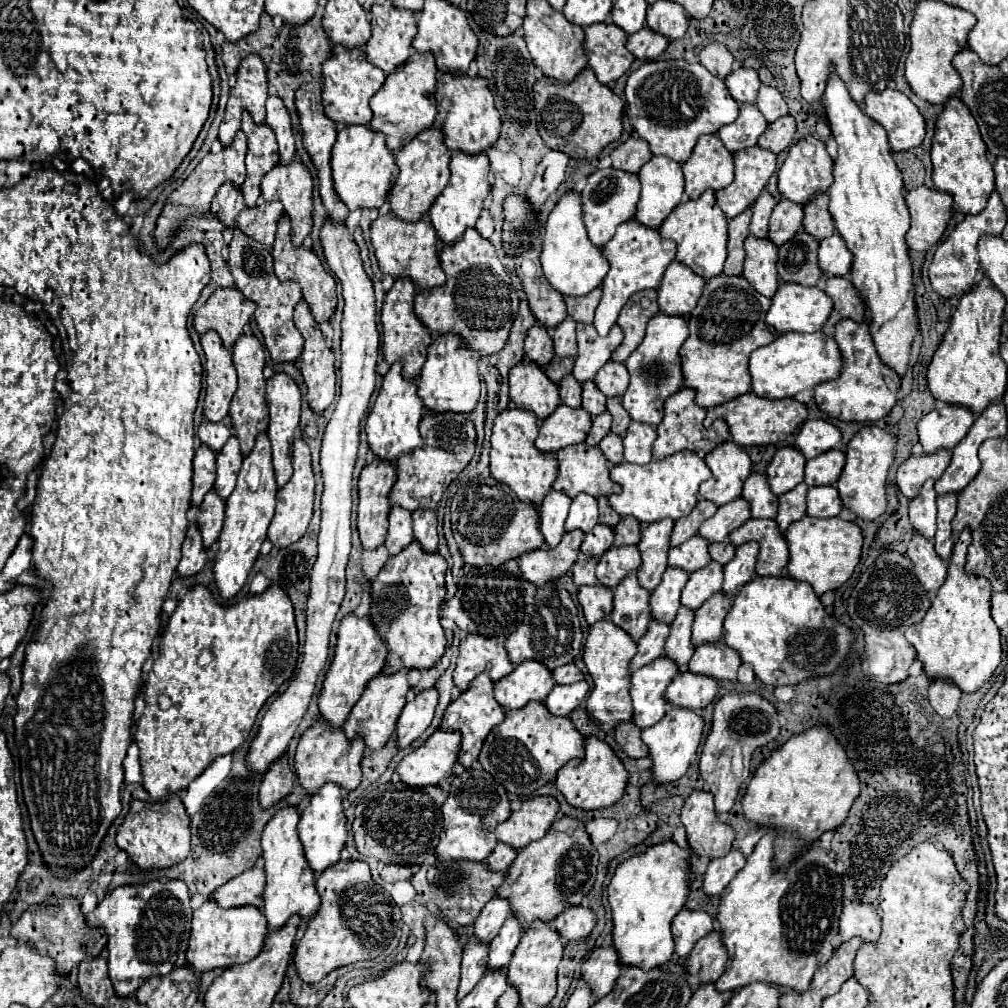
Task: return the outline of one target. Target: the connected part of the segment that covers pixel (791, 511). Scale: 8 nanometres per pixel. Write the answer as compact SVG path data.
M799 483L795 489L791 489L789 493L781 495L779 497L779 513L775 517L777 525L779 525L779 531L785 533L787 527L801 519L803 517L803 511L805 511L805 495L807 495L807 485L805 483Z

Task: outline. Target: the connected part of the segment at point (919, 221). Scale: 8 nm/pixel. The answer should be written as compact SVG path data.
M919 187L913 189L905 195L909 213L911 213L911 229L907 233L907 245L913 251L927 251L929 247L933 247L935 243L939 243L939 239L943 237L943 231L947 229L947 223L951 219L951 207L953 207L953 197L935 189L927 189L927 187Z

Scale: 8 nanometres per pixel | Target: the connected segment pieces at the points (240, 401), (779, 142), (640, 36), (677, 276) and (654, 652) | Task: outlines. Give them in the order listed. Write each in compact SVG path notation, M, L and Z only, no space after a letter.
M241 335L237 343L231 349L233 353L233 367L237 369L239 387L231 399L229 417L233 421L233 433L239 439L241 453L247 455L251 447L255 445L255 439L259 433L267 431L269 415L267 415L267 403L265 403L265 379L263 379L263 367L265 367L265 353L255 335Z
M785 115L775 123L767 125L763 135L759 137L759 147L769 149L773 153L781 153L791 145L793 135L795 135L795 119L791 115Z
M643 27L643 31L629 35L627 49L641 61L653 61L655 57L659 57L665 51L667 43L669 41L663 39L663 35L651 31L649 27Z
M673 261L665 271L665 281L657 289L659 311L665 315L687 317L703 291L705 281L695 275L689 267Z
M649 623L649 629L647 633L639 639L637 643L637 653L635 657L631 659L631 671L637 671L641 667L645 667L647 663L659 659L663 655L663 645L665 645L665 639L669 635L669 625L665 623Z

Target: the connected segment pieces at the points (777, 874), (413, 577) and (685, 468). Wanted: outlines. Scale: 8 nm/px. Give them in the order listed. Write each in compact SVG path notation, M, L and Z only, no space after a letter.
M767 831L761 837L745 867L739 871L739 875L735 875L735 879L719 897L717 931L721 933L721 943L727 947L729 959L725 965L725 973L715 981L717 991L737 991L749 983L763 981L777 987L787 987L795 993L803 993L807 991L815 971L831 959L837 947L843 887L841 879L835 873L835 861L831 861L829 853L819 849L819 841L815 841L795 863L791 863L783 871L777 871L771 867L773 839L775 831Z
M411 543L399 555L387 559L381 573L371 581L371 621L387 643L383 673L391 675L401 669L429 669L445 653L445 633L439 623L441 603L445 599L447 561L439 553L427 555L419 543Z
M689 449L677 451L663 461L653 459L647 465L621 463L611 469L611 481L621 485L621 493L611 495L609 505L621 517L631 515L639 523L655 523L667 517L677 521L693 511L693 507L697 505L697 489L709 477L711 477L711 471L707 471L707 465L703 463L703 459Z

